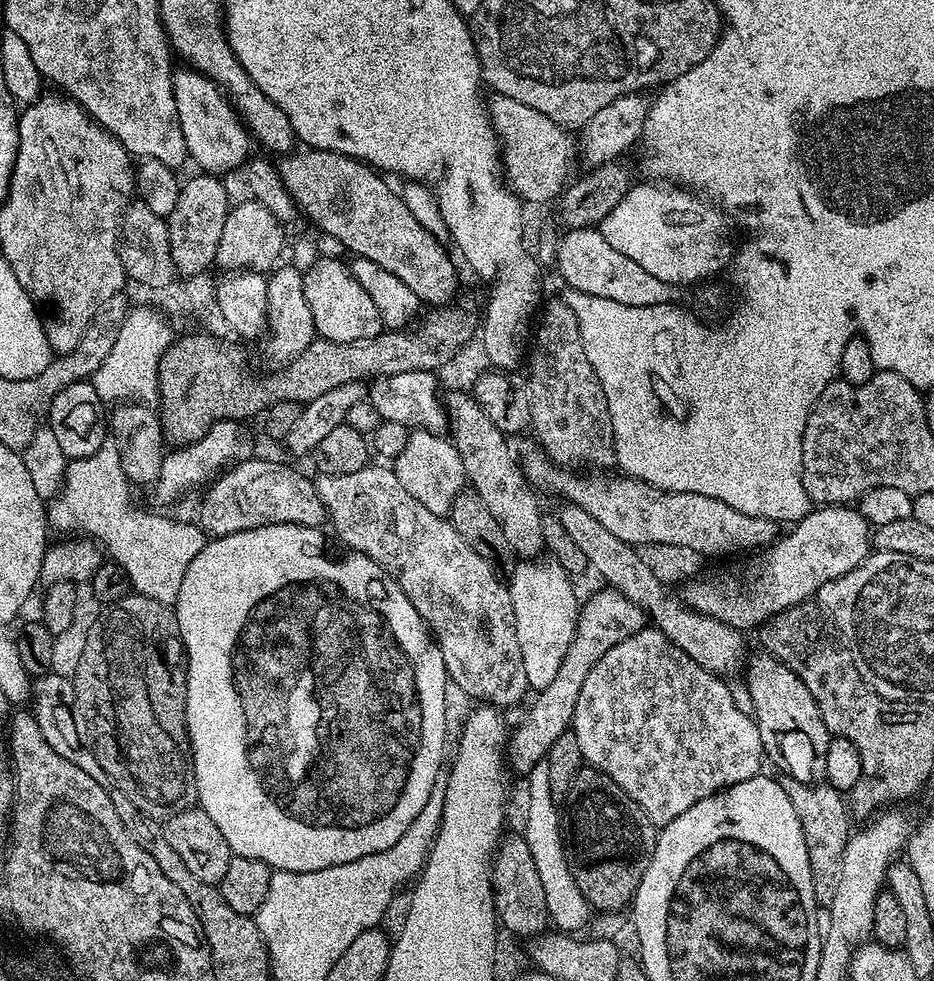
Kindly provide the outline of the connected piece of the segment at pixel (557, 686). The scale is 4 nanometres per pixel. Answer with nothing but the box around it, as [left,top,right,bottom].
[506,586,646,773]

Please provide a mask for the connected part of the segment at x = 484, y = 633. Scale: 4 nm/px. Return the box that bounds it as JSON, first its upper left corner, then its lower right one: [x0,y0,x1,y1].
[314,466,529,710]

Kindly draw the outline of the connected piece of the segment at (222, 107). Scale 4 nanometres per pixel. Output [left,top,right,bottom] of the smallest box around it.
[172,66,250,174]

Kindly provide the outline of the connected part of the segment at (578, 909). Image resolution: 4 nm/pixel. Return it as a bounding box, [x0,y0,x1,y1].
[522,782,590,930]

